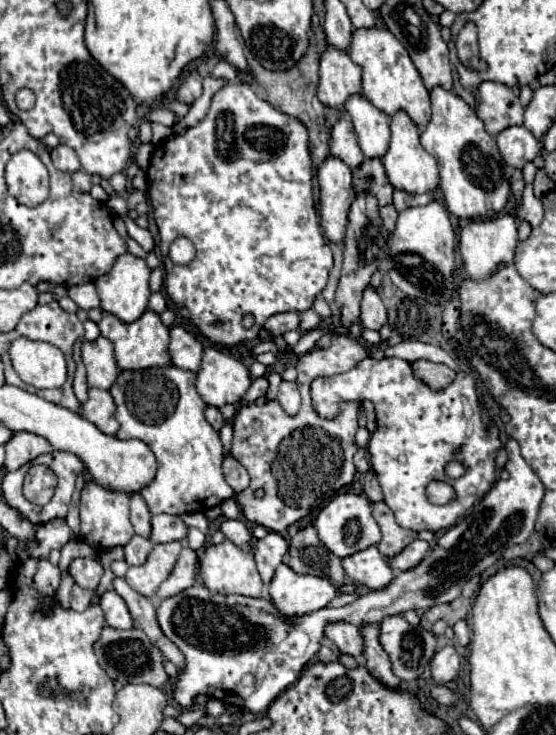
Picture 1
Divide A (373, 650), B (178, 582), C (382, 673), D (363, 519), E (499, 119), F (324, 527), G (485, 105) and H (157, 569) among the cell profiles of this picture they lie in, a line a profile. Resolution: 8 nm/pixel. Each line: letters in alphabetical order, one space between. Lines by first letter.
A C
B
D F
E G
H

